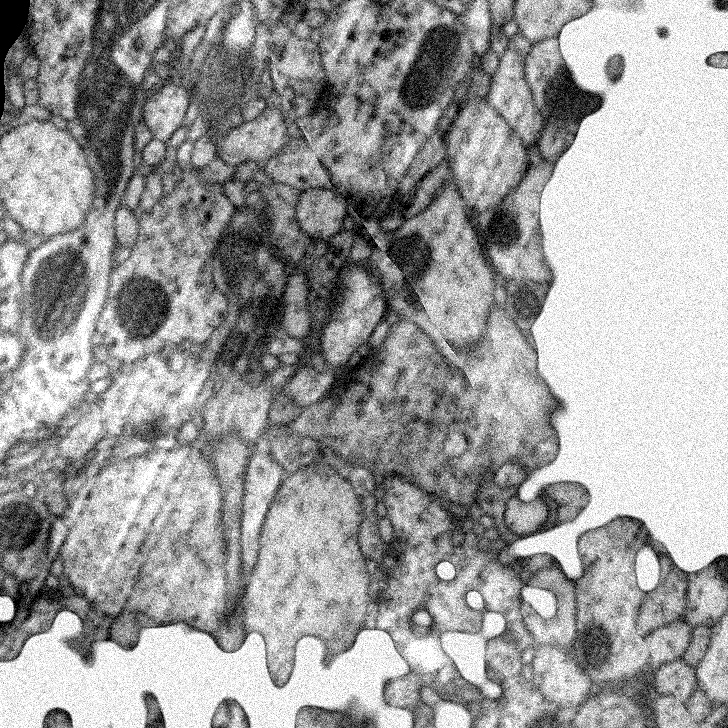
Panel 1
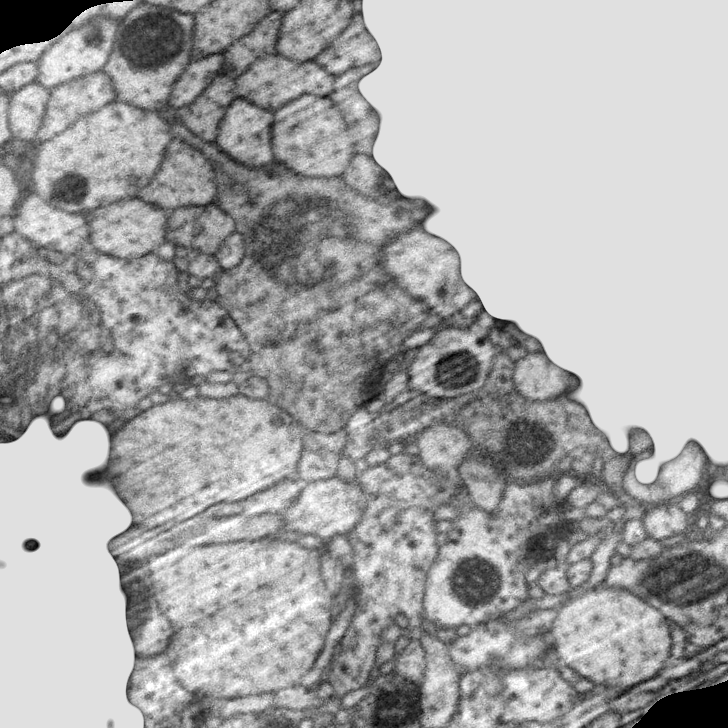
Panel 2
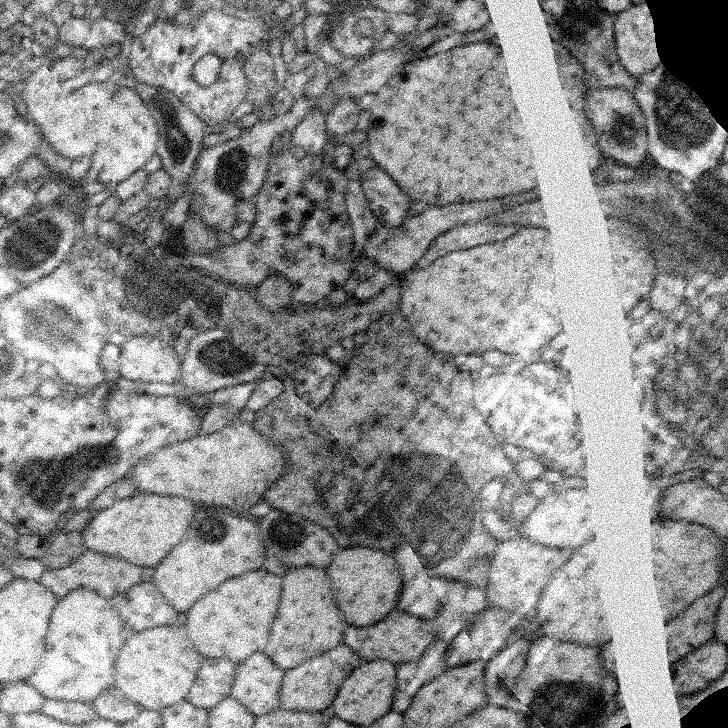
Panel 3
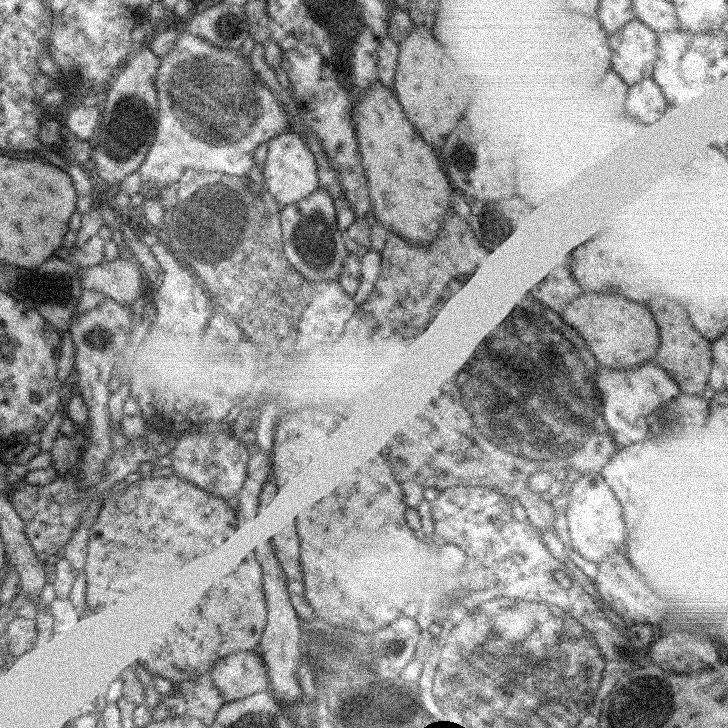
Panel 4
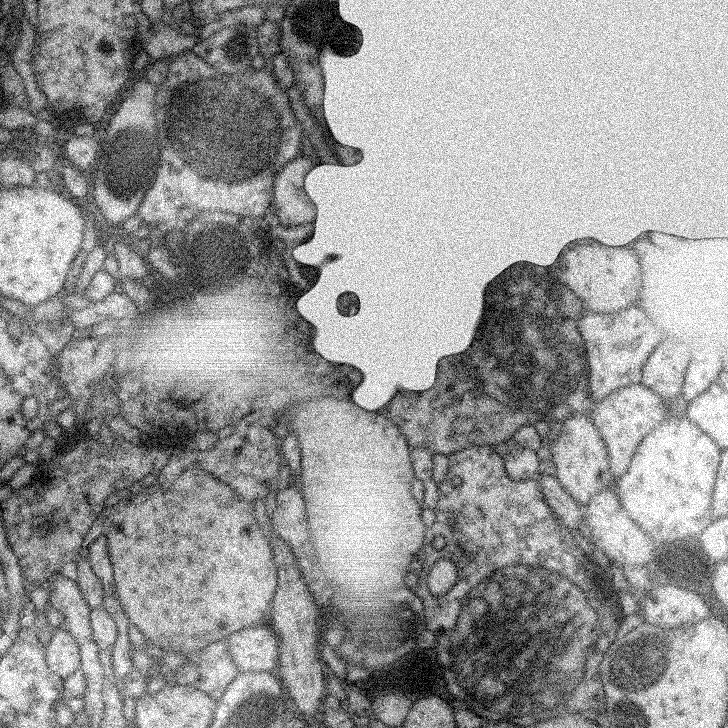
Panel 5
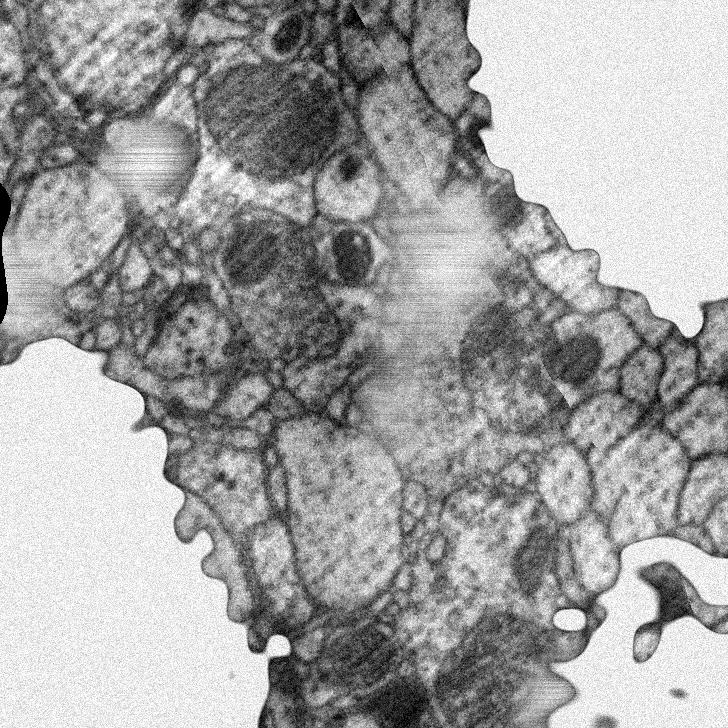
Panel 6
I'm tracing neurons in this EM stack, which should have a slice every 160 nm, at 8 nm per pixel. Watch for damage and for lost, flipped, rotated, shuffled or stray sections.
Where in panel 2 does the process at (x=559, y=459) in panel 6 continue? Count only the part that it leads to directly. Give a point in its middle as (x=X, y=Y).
(x=127, y=228)

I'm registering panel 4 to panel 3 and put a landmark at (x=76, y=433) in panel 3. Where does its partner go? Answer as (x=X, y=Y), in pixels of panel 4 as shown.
(x=315, y=77)

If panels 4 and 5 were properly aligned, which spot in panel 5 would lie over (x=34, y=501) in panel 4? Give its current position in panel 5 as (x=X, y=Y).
(x=23, y=519)

